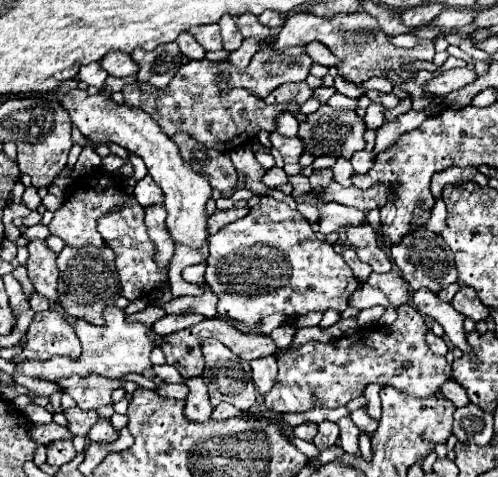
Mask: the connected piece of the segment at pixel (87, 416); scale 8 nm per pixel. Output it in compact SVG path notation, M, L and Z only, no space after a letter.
M77 406L63 411L66 418L68 418L68 430L74 436L86 436L88 430L100 420L96 411L83 411Z

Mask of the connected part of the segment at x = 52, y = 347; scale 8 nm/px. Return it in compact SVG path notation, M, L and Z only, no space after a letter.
M46 310L36 314L28 326L28 342L24 350L12 360L14 364L24 360L48 360L52 356L80 356L80 340L72 328L72 324L58 312Z

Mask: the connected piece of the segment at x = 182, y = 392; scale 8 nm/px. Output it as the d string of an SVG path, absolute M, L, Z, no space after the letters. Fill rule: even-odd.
M162 384L162 386L158 386L156 392L164 398L182 398L184 400L188 394L188 388L184 388L184 384Z

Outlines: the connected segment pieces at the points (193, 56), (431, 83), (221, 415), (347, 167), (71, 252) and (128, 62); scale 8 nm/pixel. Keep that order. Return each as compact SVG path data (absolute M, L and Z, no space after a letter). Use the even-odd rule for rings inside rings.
M182 32L176 42L178 42L178 46L180 46L180 52L182 52L184 56L188 56L190 60L204 60L206 50L204 50L188 32Z
M454 68L454 70L444 70L438 76L434 76L432 80L428 80L424 84L424 88L436 96L446 96L452 90L458 90L470 82L474 82L478 76L474 70L468 68Z
M218 404L212 412L212 418L214 420L224 420L224 418L230 418L230 416L250 416L248 412L242 412L230 404Z
M338 158L336 164L334 164L334 180L342 186L352 186L352 176L356 174L350 160L344 160L344 158Z
M84 246L84 248L68 248L58 254L58 304L74 318L86 318L94 326L104 326L102 310L108 304L114 304L120 298L120 278L116 276L116 264L112 248L96 248L96 246Z
M108 52L102 60L100 60L102 68L110 74L110 76L118 76L118 78L126 78L126 76L136 76L138 72L138 64L130 58L130 54L126 52Z

